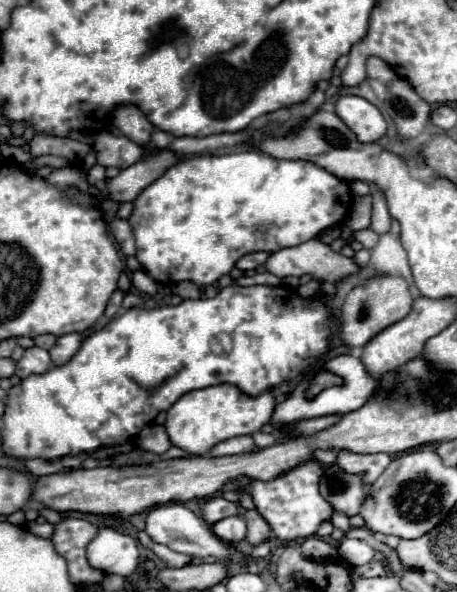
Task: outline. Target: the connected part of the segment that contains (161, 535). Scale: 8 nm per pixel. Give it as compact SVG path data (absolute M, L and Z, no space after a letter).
M166 503L166 505L158 505L154 509L148 511L148 517L146 517L146 533L152 537L152 541L156 543L162 543L166 547L170 547L172 551L178 551L178 553L186 553L190 557L216 557L218 561L228 557L228 559L234 559L234 561L240 561L240 563L246 563L246 561L252 561L252 557L244 557L240 551L236 551L234 547L226 545L224 541L220 541L212 529L202 523L202 519L198 515L194 515L188 507L184 507L182 503Z

